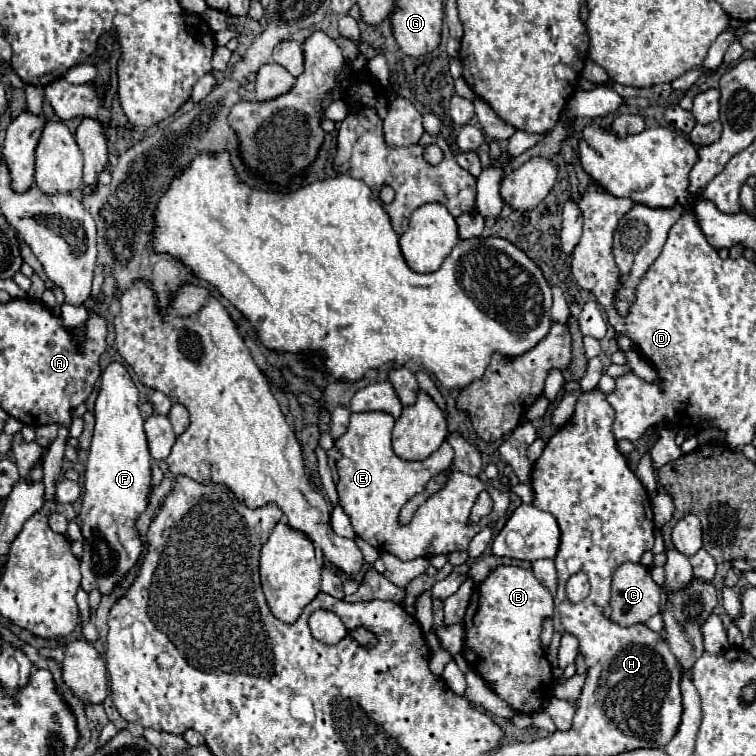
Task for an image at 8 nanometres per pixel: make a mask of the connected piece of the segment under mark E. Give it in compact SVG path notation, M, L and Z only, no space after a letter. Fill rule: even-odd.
M370 411L370 413L352 413L350 417L350 425L348 425L348 431L334 443L340 453L342 453L342 459L336 461L336 467L338 467L338 483L336 483L336 489L338 489L338 497L340 497L340 503L344 507L344 511L350 515L350 521L352 521L352 527L356 531L356 535L364 541L368 541L372 547L376 547L380 553L392 553L396 555L398 559L416 559L416 557L432 557L436 553L444 553L444 555L450 555L454 551L466 551L472 537L482 529L486 527L488 523L500 519L506 515L506 509L510 505L510 493L508 491L498 491L494 489L492 485L486 485L482 483L478 477L472 477L468 473L452 473L446 487L442 491L438 491L436 495L432 495L424 505L420 505L412 517L412 521L408 525L400 525L398 521L398 515L400 509L416 495L416 493L422 493L426 483L430 481L430 477L438 475L440 471L448 469L452 465L452 459L454 459L454 453L452 453L452 447L444 441L444 445L432 453L432 457L428 457L426 461L404 461L400 457L394 455L392 451L392 445L390 445L390 431L392 431L392 425L394 425L394 417L388 415L388 413L380 413L380 411ZM482 491L488 491L488 495L492 497L492 511L490 515L482 517L478 523L470 523L470 513L472 513L472 507L478 499L478 495Z

